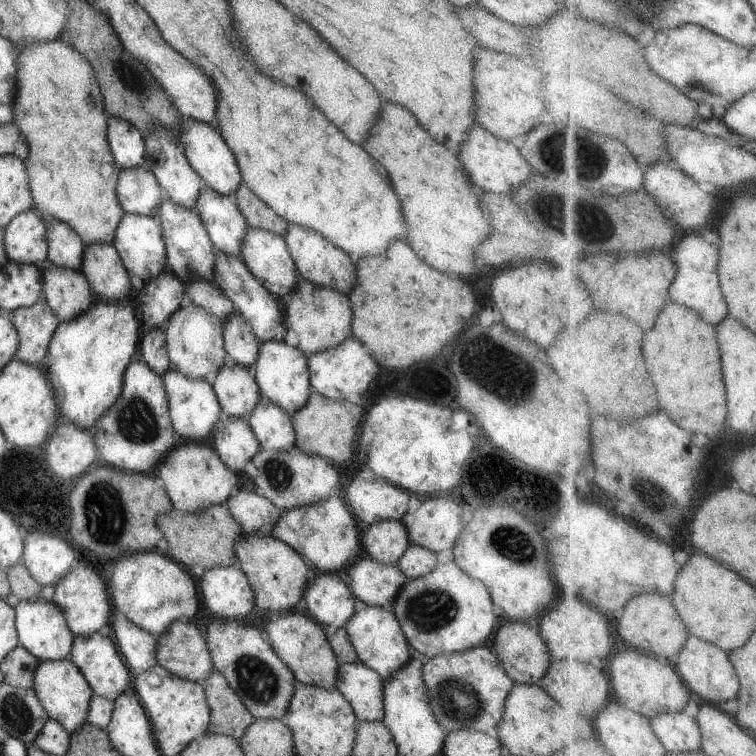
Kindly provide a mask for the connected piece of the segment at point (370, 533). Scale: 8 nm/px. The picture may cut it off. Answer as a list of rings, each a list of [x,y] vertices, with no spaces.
[[[382,520],[363,527],[361,544],[372,560],[394,565],[410,546],[407,530],[398,520]]]

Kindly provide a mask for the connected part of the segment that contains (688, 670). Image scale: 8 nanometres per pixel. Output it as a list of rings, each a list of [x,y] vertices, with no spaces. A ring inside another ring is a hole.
[[[696,634],[690,636],[688,642],[686,642],[684,650],[679,655],[677,668],[686,684],[693,689],[693,692],[696,692],[707,702],[719,705],[726,700],[738,699],[738,696],[740,696],[742,690],[741,676],[734,666],[731,653],[720,648],[717,644],[696,636]]]

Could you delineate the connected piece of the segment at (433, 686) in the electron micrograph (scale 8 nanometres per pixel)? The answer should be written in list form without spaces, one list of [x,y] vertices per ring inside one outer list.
[[[485,645],[432,657],[422,666],[422,674],[430,708],[448,732],[476,730],[494,733],[496,726],[502,722],[508,692],[515,685],[495,653]]]

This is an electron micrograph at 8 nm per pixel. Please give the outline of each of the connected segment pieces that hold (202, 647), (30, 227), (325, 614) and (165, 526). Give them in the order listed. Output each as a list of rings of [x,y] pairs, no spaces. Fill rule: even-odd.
[[[178,620],[157,637],[157,664],[184,680],[201,683],[214,665],[200,630],[190,620]]]
[[[29,210],[14,216],[4,228],[4,248],[9,261],[37,265],[48,256],[48,241],[44,220]]]
[[[317,572],[316,576],[308,582],[302,597],[306,600],[306,610],[310,612],[310,616],[324,627],[334,624],[338,629],[343,628],[360,606],[350,587],[334,573]]]
[[[214,504],[210,508],[202,508],[200,512],[180,512],[172,508],[170,512],[158,516],[156,524],[168,542],[166,554],[188,571],[193,566],[200,566],[206,571],[216,566],[237,565],[233,548],[244,535],[244,530],[224,505]]]

